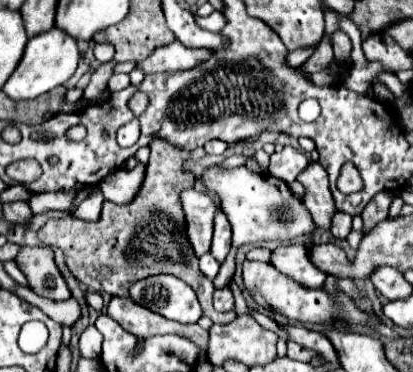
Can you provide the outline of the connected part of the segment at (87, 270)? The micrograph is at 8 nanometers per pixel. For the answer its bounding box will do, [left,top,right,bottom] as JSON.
[38,138,236,324]

